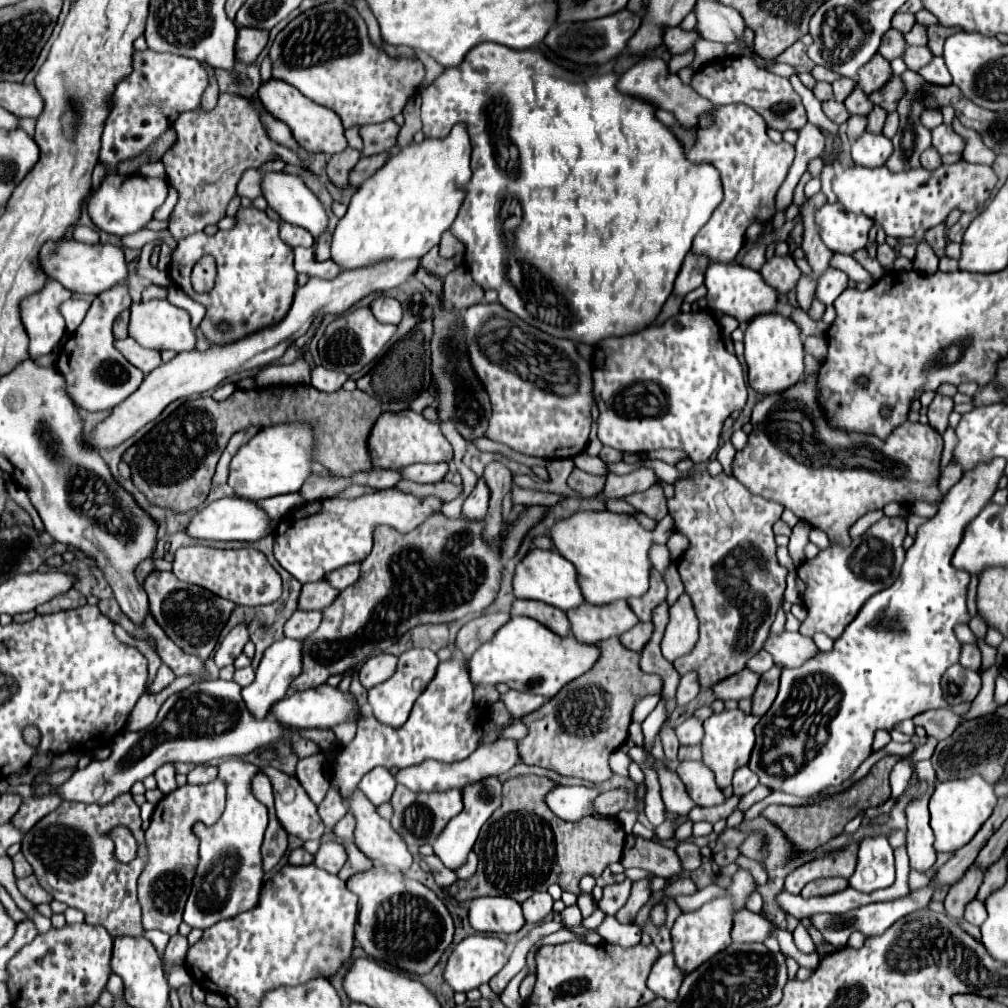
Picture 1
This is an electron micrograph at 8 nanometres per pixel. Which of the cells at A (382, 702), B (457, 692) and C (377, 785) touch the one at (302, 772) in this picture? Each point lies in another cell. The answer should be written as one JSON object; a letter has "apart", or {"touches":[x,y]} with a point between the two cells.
{"A":"apart","B":{"touches":[330,774]},"C":"apart"}

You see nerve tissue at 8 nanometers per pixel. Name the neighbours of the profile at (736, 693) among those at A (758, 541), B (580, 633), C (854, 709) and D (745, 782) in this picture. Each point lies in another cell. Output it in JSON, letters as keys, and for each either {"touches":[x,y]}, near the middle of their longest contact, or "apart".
{"A":{"touches":[727,677]},"B":"apart","C":"apart","D":"apart"}

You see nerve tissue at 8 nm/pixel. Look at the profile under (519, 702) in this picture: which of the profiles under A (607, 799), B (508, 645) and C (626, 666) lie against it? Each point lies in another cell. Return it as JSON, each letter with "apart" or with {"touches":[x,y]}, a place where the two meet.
{"A":"apart","B":{"touches":[528,692]},"C":{"touches":[534,710]}}

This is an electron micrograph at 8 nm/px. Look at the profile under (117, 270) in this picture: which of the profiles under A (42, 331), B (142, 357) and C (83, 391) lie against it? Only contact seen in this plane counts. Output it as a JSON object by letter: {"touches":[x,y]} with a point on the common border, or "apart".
{"A":{"touches":[63,286]},"B":"apart","C":{"touches":[108,289]}}

